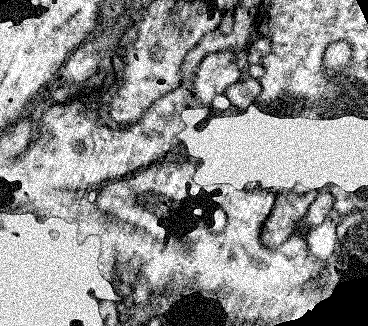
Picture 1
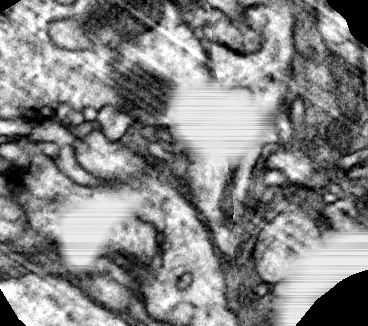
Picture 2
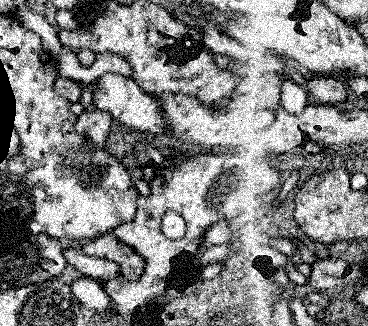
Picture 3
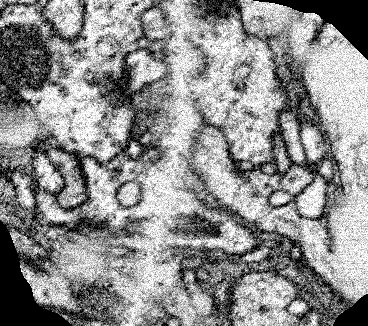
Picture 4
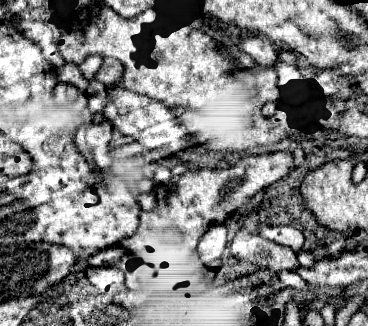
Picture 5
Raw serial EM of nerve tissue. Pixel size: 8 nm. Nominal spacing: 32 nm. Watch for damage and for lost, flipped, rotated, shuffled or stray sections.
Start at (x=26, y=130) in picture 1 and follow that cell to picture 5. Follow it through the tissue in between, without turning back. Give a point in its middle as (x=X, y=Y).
(x=331, y=85)

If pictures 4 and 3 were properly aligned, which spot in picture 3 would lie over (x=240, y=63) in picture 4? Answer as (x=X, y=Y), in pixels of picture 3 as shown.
(x=145, y=33)

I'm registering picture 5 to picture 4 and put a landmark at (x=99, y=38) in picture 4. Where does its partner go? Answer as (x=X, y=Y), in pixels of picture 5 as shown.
(x=43, y=145)

